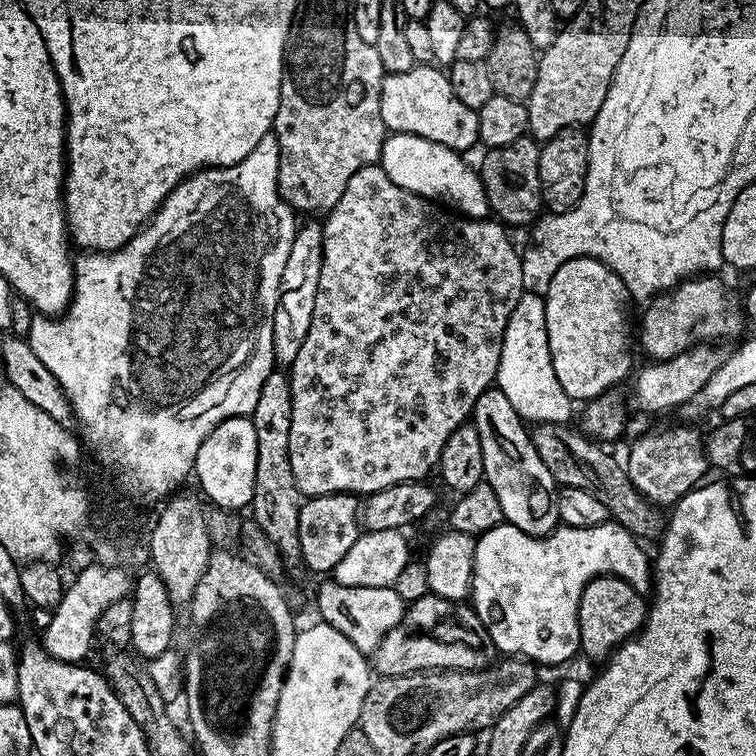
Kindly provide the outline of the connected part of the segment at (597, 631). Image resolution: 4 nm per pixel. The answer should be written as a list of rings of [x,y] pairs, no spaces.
[[[596,576],[582,590],[582,598],[578,602],[578,630],[580,631],[580,652],[588,655],[592,660],[607,661],[608,657],[625,644],[627,640],[633,639],[643,629],[644,620],[648,616],[648,604],[645,597],[630,582],[626,582],[617,576]]]

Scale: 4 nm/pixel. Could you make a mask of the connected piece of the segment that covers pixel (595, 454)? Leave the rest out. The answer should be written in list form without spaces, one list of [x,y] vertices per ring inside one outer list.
[[[540,422],[530,432],[534,450],[538,450],[538,458],[546,462],[546,470],[554,474],[557,485],[569,488],[582,488],[586,485],[588,491],[598,498],[598,502],[606,506],[609,517],[637,538],[655,541],[663,536],[666,527],[665,513],[660,513],[663,511],[657,505],[651,504],[636,489],[634,482],[630,482],[627,467],[621,461],[619,464],[610,453],[603,452],[600,449],[603,447],[583,431],[575,432],[574,429],[567,428],[568,426],[564,422],[558,424]]]

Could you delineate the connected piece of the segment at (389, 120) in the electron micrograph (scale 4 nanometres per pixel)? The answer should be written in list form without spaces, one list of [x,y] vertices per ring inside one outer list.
[[[417,66],[405,72],[387,73],[382,82],[380,109],[382,122],[389,133],[414,134],[461,154],[467,153],[467,148],[477,147],[479,111],[464,105],[455,96],[447,71],[439,67]]]

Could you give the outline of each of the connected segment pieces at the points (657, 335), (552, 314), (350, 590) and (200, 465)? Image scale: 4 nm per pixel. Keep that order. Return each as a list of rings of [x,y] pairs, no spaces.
[[[714,274],[686,278],[675,288],[653,296],[645,308],[644,321],[638,324],[638,344],[652,352],[651,359],[656,362],[677,356],[698,343],[732,336],[742,321],[739,307],[734,307],[725,284]]]
[[[589,256],[574,258],[558,266],[554,278],[550,278],[548,293],[543,297],[546,306],[546,338],[550,342],[554,374],[562,385],[562,390],[566,390],[569,401],[590,401],[603,392],[613,391],[619,380],[629,379],[633,368],[628,347],[634,344],[634,320],[632,324],[628,317],[630,297],[618,274]]]
[[[335,578],[325,580],[328,581],[316,592],[316,608],[320,611],[319,619],[323,623],[334,626],[334,630],[346,634],[346,638],[350,638],[350,642],[354,642],[354,646],[358,646],[360,652],[365,654],[375,652],[376,647],[382,642],[382,638],[386,638],[386,634],[390,630],[394,630],[394,626],[398,626],[398,622],[402,622],[406,602],[396,593],[395,587],[342,586]]]
[[[235,416],[218,424],[206,436],[195,455],[193,473],[203,492],[222,508],[236,510],[249,507],[254,490],[257,466],[257,439],[251,417]]]

